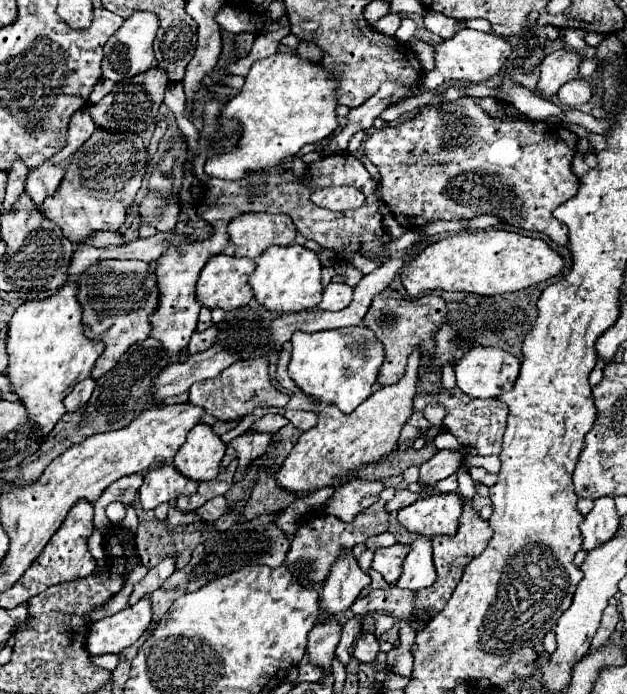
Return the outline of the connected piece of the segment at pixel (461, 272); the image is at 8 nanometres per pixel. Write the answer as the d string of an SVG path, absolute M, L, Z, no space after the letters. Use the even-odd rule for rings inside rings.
M462 230L422 250L402 268L400 280L410 296L426 290L450 290L492 298L546 282L558 276L562 268L564 258L540 238L508 230Z

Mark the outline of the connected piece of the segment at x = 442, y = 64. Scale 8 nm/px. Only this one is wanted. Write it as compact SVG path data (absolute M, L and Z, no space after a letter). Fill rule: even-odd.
M470 28L458 30L452 38L444 40L440 44L432 44L432 48L434 48L435 69L425 71L422 79L422 85L429 90L436 89L450 78L470 80L474 84L486 82L486 80L498 76L506 58L512 52L510 44L502 36L496 36L492 32L476 32ZM441 74L444 74L444 79L442 79Z

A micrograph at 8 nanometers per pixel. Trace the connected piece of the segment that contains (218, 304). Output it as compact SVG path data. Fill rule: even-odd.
M216 254L200 272L196 296L202 306L232 310L252 300L254 292L248 284L256 264L250 258Z

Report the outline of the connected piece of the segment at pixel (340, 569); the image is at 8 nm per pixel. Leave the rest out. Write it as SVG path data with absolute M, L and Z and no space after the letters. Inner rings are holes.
M352 554L344 556L336 568L332 568L332 576L328 576L322 598L320 598L320 610L328 618L342 616L350 604L358 598L360 590L370 584L370 576L364 574Z

